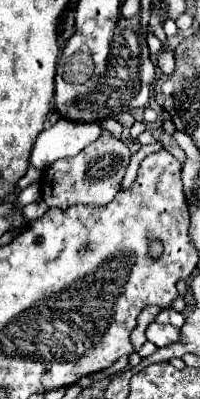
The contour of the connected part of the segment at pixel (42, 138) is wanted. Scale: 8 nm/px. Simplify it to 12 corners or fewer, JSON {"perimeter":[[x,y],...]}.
{"perimeter":[[63,117],[39,133],[31,165],[45,171],[101,133],[97,123]]}

